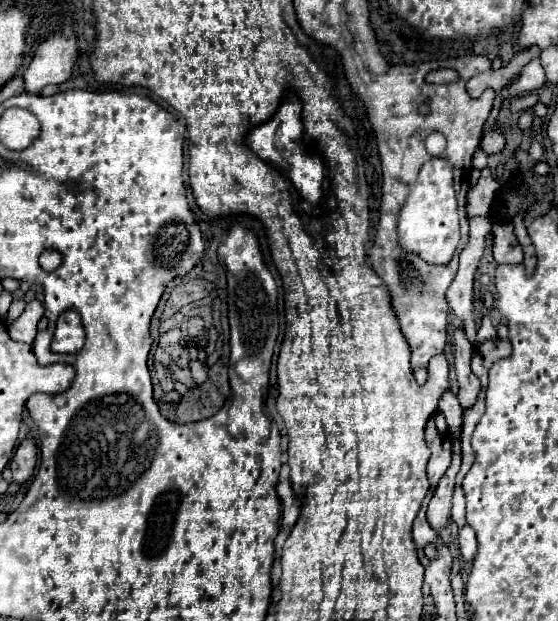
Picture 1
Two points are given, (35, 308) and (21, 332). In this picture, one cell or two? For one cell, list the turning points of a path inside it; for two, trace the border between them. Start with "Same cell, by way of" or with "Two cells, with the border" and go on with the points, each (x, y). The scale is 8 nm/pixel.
Same cell, by way of (25, 318)

